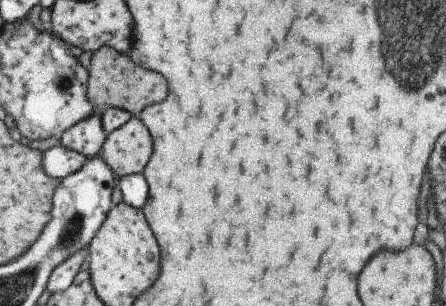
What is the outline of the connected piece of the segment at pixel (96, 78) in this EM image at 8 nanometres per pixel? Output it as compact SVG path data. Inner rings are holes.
M104 46L95 51L87 69L87 99L100 111L117 107L137 117L147 105L153 105L167 97L167 79L161 73L133 65L128 55L117 53L113 47Z

